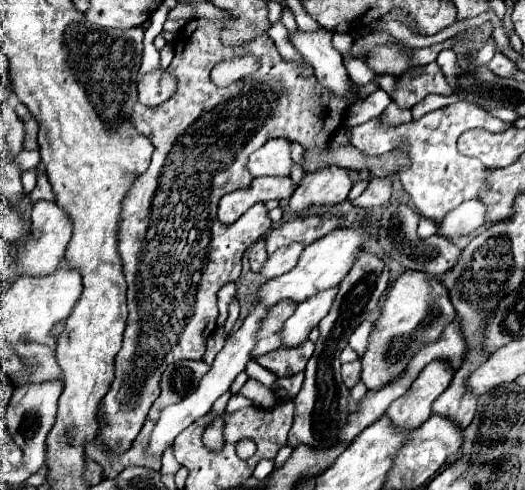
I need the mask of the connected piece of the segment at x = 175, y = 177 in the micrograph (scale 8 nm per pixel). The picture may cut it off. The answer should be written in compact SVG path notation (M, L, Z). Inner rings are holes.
M193 19L193 21L189 21L189 23L183 27L183 31L177 35L175 43L173 43L175 57L173 57L173 61L171 61L171 65L169 65L169 69L167 69L167 71L177 79L177 91L175 91L175 95L173 95L171 99L167 99L163 105L153 107L153 109L135 103L133 113L131 113L131 121L133 121L137 133L149 137L151 143L155 145L155 151L153 151L153 159L151 159L151 165L149 165L147 173L139 175L139 177L133 181L131 189L127 191L127 195L125 195L125 199L123 199L121 221L119 221L119 231L117 231L117 239L119 239L117 251L119 251L119 257L121 257L121 263L123 263L123 275L125 275L125 281L127 281L129 319L127 319L125 337L123 337L123 347L121 347L121 351L119 351L117 357L115 357L115 367L117 367L117 369L115 369L115 381L113 381L113 385L111 385L111 389L109 389L109 393L107 393L107 397L101 401L101 413L103 413L103 421L105 421L105 423L103 423L103 427L99 429L99 433L97 433L97 439L105 445L105 449L109 449L109 451L113 451L113 453L123 453L123 451L127 451L127 449L131 447L131 443L135 441L135 437L139 435L139 431L141 431L141 427L143 427L143 423L145 423L145 417L147 417L147 413L149 413L149 407L153 405L153 401L155 401L155 399L159 397L159 393L161 393L159 381L161 381L163 371L165 371L171 363L175 363L175 361L181 361L181 359L201 359L201 357L203 357L207 337L209 337L209 335L215 331L215 327L217 327L217 325L215 325L215 319L217 319L217 291L219 291L225 283L235 281L235 279L239 277L239 273L241 273L241 257L243 257L245 249L247 249L249 245L253 245L259 237L267 235L267 231L271 229L271 219L269 219L268 210L262 202L251 207L239 218L237 223L233 223L233 225L223 225L223 223L217 219L217 203L219 203L219 199L221 199L227 191L245 189L245 187L251 185L253 177L251 177L251 173L245 169L247 159L249 159L249 155L251 155L255 149L259 149L267 139L275 139L275 137L291 139L291 141L301 143L305 149L311 149L311 147L327 147L327 143L329 143L331 135L335 133L335 129L341 127L341 117L343 117L343 111L345 111L345 107L347 107L347 101L343 101L343 99L339 99L339 97L333 97L333 93L329 93L327 89L323 89L323 87L319 85L319 81L315 81L315 77L303 77L297 63L285 61L285 59L277 53L275 43L271 41L271 37L269 37L267 33L261 35L261 37L257 37L255 41L251 41L251 43L245 45L245 47L223 47L223 45L221 45L221 39L219 39L219 33L221 33L221 29L223 29L225 23L227 23L227 21L215 21L215 23L213 23L213 21L205 21L205 19ZM245 53L247 53L247 55L255 55L255 57L261 59L261 67L259 67L253 75L249 75L249 77L245 77L245 79L241 79L241 81L237 81L237 83L225 87L225 89L217 87L217 85L209 79L209 73L211 73L211 69L213 69L217 63L225 61L225 59L231 59L231 55L245 55Z

